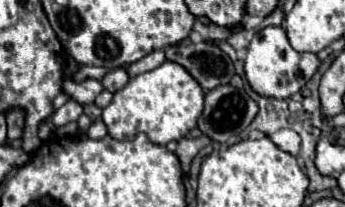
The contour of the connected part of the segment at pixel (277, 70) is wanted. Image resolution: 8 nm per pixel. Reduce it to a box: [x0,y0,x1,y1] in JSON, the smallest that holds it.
[244,26,320,98]

